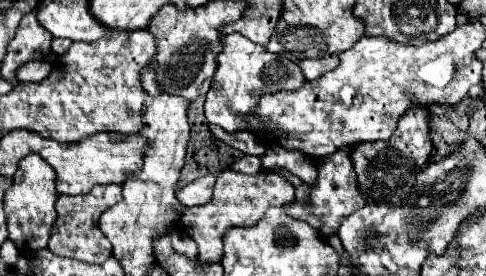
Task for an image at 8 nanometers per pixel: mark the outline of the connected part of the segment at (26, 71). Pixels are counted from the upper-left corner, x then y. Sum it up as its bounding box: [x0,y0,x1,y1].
[16,60,52,82]

